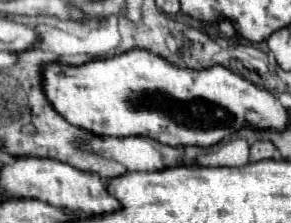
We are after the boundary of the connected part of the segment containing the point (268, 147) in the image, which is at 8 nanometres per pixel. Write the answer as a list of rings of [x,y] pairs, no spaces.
[[[257,140],[257,142],[251,146],[251,160],[253,160],[253,162],[273,158],[273,154],[275,154],[275,146],[273,146],[273,142]]]

